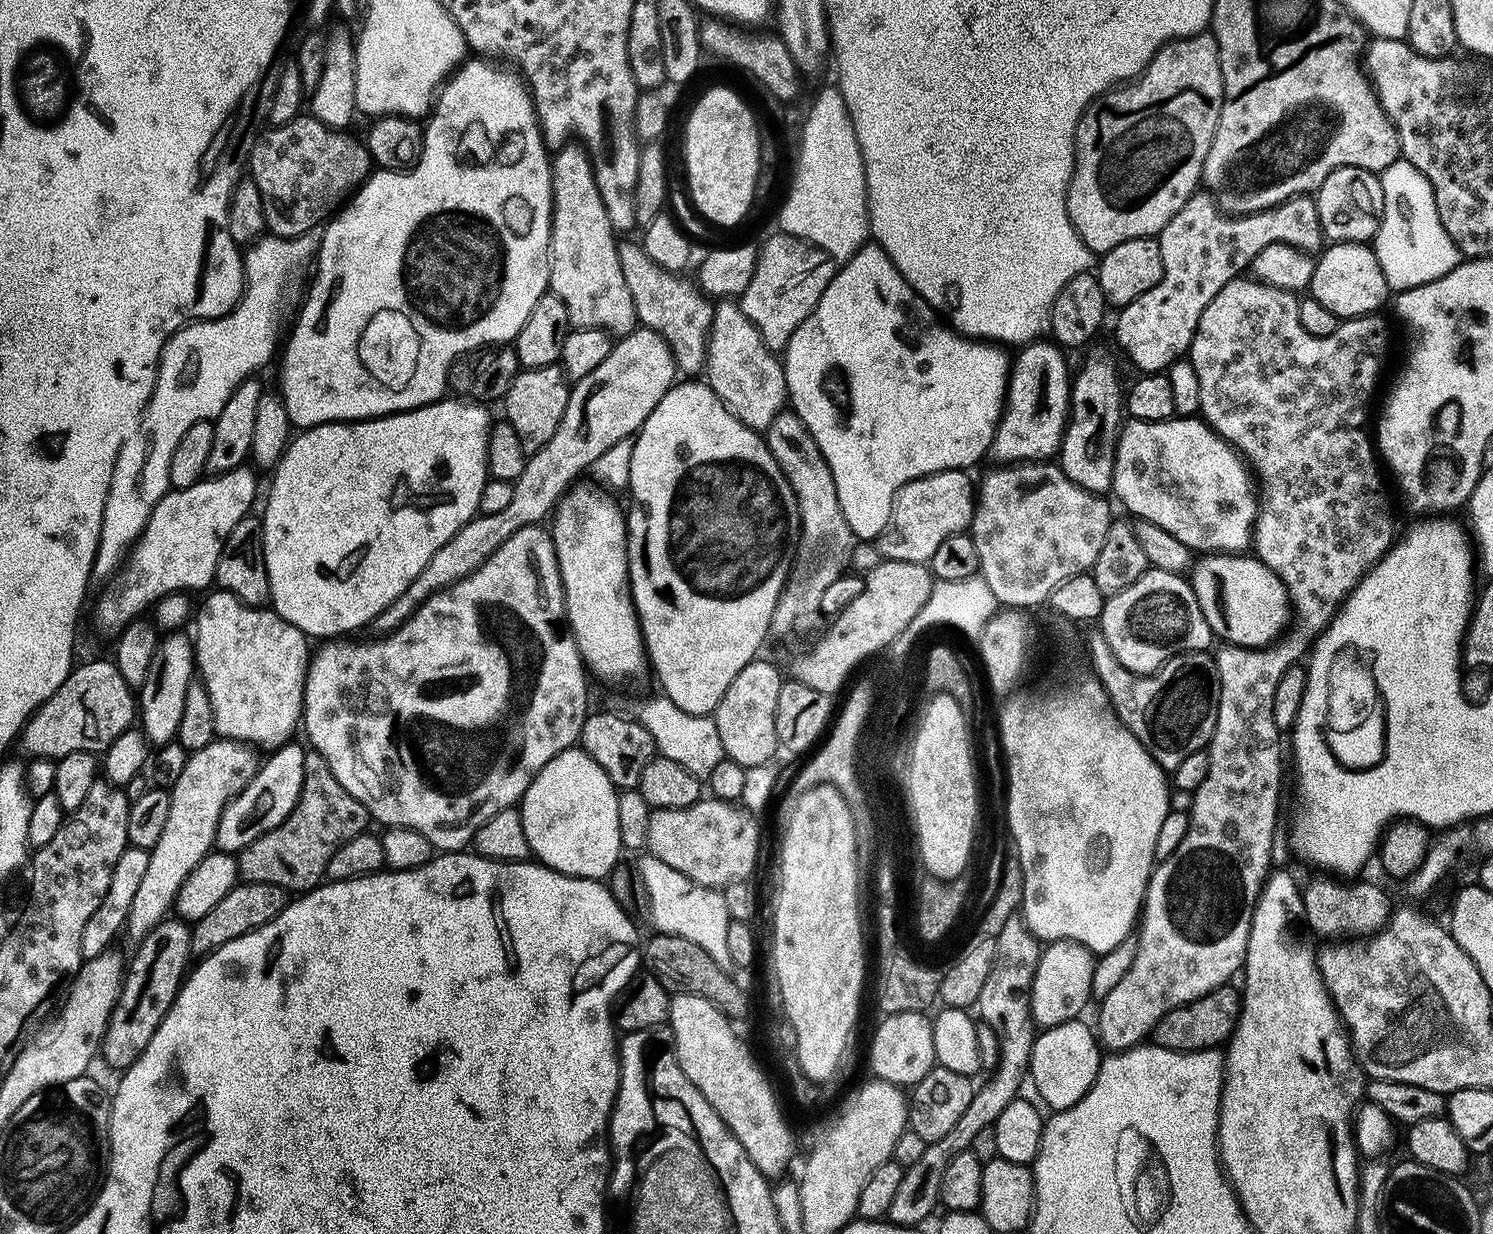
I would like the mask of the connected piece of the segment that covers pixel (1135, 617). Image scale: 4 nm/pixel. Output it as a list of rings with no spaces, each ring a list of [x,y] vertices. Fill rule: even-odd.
[[[1149,567],[1148,572],[1142,574],[1138,582],[1134,582],[1134,586],[1126,586],[1126,590],[1105,599],[1098,621],[1098,632],[1110,646],[1115,660],[1122,662],[1126,670],[1145,676],[1158,670],[1170,657],[1180,652],[1206,652],[1213,647],[1211,644],[1214,626],[1206,618],[1204,609],[1201,597],[1194,594],[1191,583],[1181,573]]]

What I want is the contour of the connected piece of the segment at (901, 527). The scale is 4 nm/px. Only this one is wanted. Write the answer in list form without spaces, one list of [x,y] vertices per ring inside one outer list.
[[[963,469],[934,472],[897,485],[896,523],[902,540],[932,540],[939,542],[948,537],[963,535],[972,524],[975,512],[974,482]]]

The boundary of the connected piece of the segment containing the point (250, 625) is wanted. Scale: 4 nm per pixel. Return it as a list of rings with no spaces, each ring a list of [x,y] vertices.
[[[223,590],[209,591],[208,597],[204,600],[204,605],[199,605],[198,611],[194,616],[194,625],[196,624],[196,644],[194,643],[194,664],[198,669],[198,676],[204,679],[202,684],[203,691],[207,692],[210,698],[210,706],[214,714],[214,722],[216,723],[217,733],[226,740],[240,740],[243,744],[250,744],[257,749],[275,750],[282,744],[289,743],[293,739],[292,731],[297,731],[298,725],[302,720],[304,711],[304,680],[308,677],[308,665],[310,663],[310,651],[308,652],[309,637],[304,635],[302,630],[298,630],[298,626],[294,626],[275,612],[267,607],[252,607],[245,604],[234,593]]]

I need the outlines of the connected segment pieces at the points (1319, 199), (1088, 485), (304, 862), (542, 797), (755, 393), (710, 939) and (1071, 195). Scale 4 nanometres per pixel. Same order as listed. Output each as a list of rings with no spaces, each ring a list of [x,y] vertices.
[[[1340,167],[1317,188],[1314,196],[1321,233],[1333,243],[1369,243],[1380,228],[1384,191],[1379,177],[1361,167]]]
[[[1096,356],[1084,364],[1080,373],[1072,380],[1072,398],[1068,425],[1064,428],[1064,441],[1060,444],[1058,463],[1060,468],[1079,488],[1093,494],[1104,494],[1111,489],[1116,444],[1120,440],[1120,430],[1126,420],[1126,388],[1120,385],[1120,372],[1104,356]]]
[[[305,751],[304,781],[294,810],[274,830],[238,853],[240,879],[274,882],[274,886],[282,886],[290,894],[311,892],[327,873],[330,858],[334,858],[338,846],[346,846],[350,838],[366,831],[368,824],[366,806],[342,790],[342,782],[334,778],[326,758],[318,751]]]
[[[573,746],[562,754],[550,758],[550,762],[546,762],[546,766],[542,766],[542,770],[536,775],[534,782],[530,782],[524,799],[518,805],[518,811],[522,818],[522,828],[526,830],[526,840],[531,855],[539,863],[544,864],[548,868],[552,868],[556,872],[561,872],[567,876],[580,876],[584,880],[603,881],[605,879],[604,875],[615,866],[616,859],[619,858],[620,852],[622,853],[620,835],[618,834],[618,789],[616,785],[610,782],[610,778],[602,770],[602,766],[598,766],[598,762],[594,762],[594,758],[590,758],[583,747]]]
[[[739,303],[715,305],[712,331],[708,337],[706,380],[734,418],[761,434],[767,433],[780,413],[785,411],[788,383],[781,357],[766,346],[762,334],[758,334],[756,327],[744,317]]]
[[[644,854],[636,864],[636,872],[640,875],[640,884],[644,887],[644,896],[648,899],[648,916],[657,933],[670,936],[690,938],[690,942],[698,942],[718,966],[731,969],[730,950],[726,946],[726,930],[730,919],[726,910],[723,891],[695,884],[686,874],[674,870],[674,866],[666,866],[658,857]]]
[[[1205,30],[1196,36],[1172,40],[1164,45],[1157,50],[1156,57],[1144,67],[1139,76],[1105,92],[1081,116],[1076,127],[1076,168],[1072,172],[1072,181],[1068,187],[1068,217],[1082,242],[1093,254],[1114,250],[1118,242],[1130,242],[1130,238],[1159,237],[1160,231],[1167,226],[1170,218],[1174,218],[1174,214],[1178,214],[1178,210],[1182,210],[1182,206],[1186,206],[1188,199],[1201,187],[1206,154],[1210,154],[1210,142],[1214,142],[1223,105],[1224,78],[1220,65],[1220,47],[1211,31]]]

